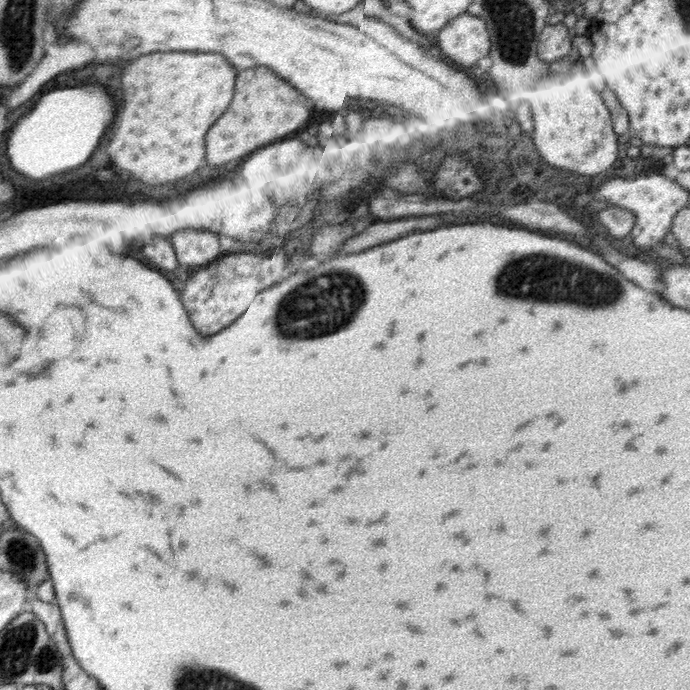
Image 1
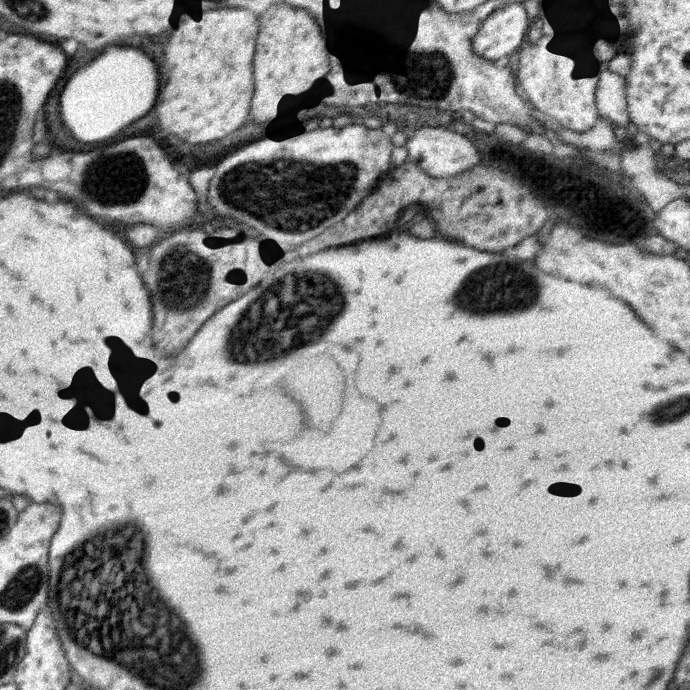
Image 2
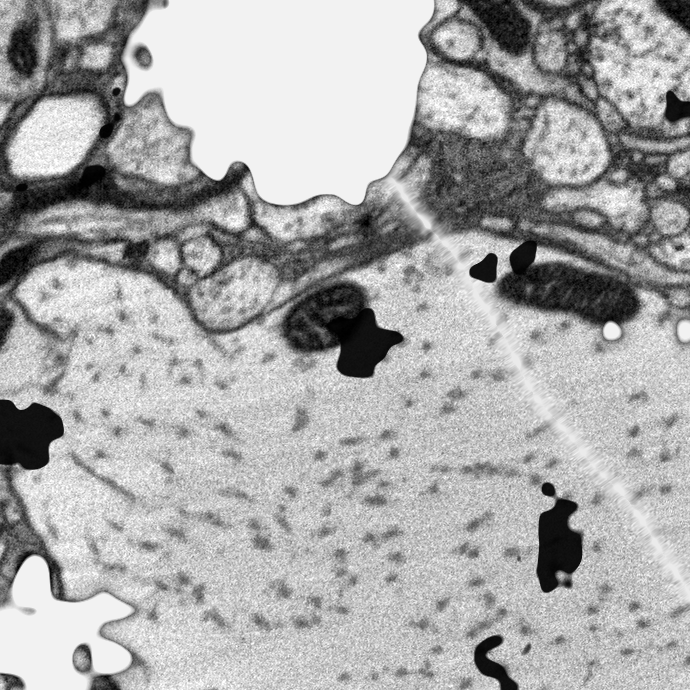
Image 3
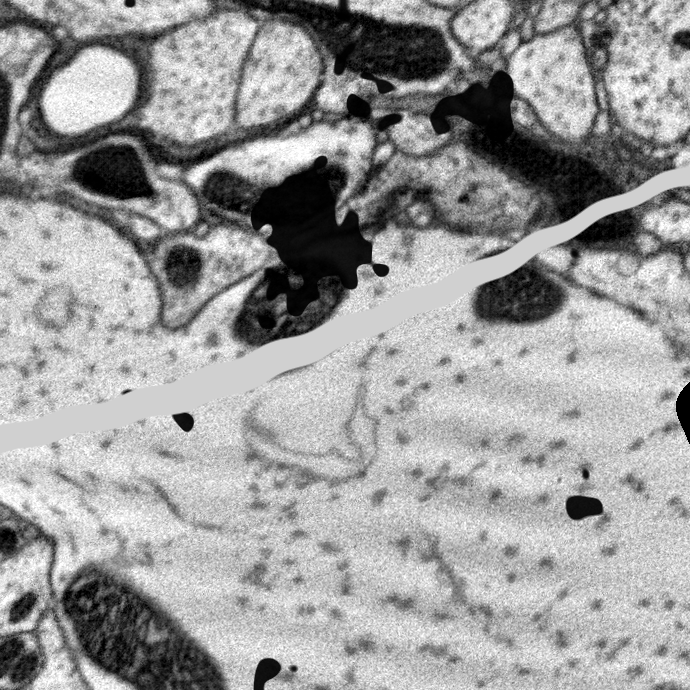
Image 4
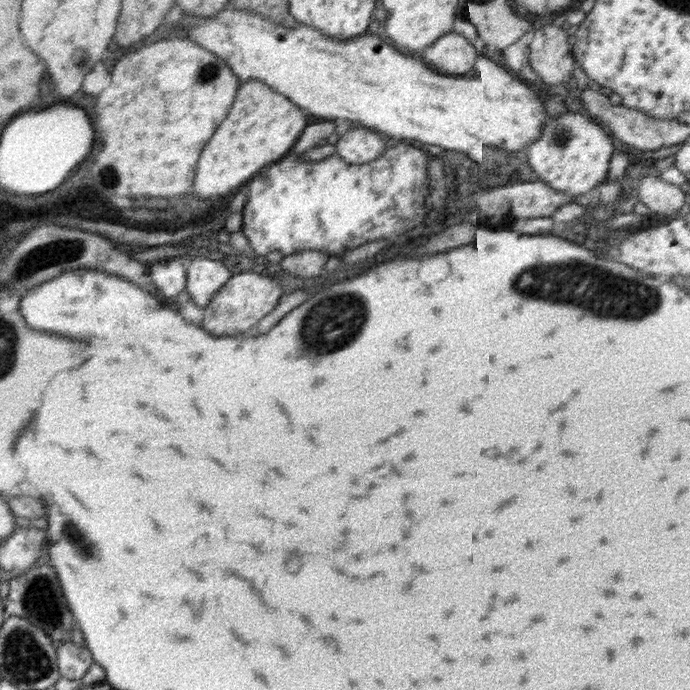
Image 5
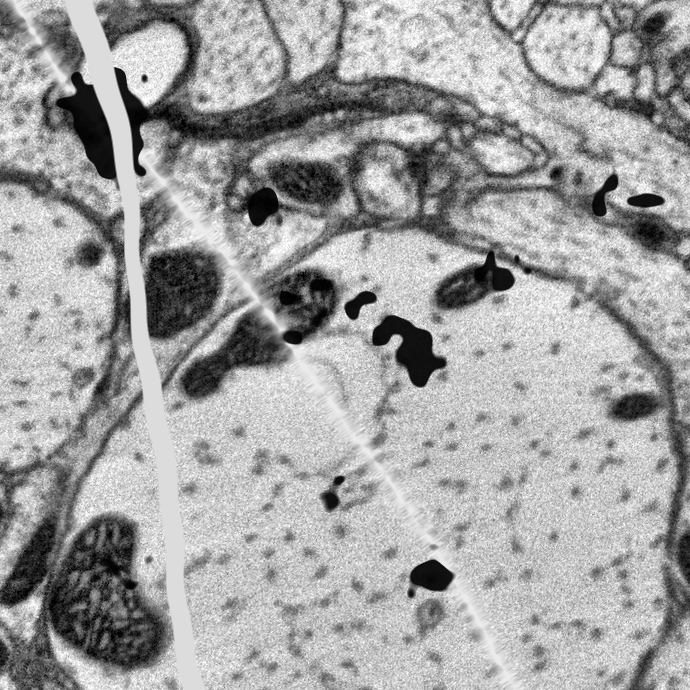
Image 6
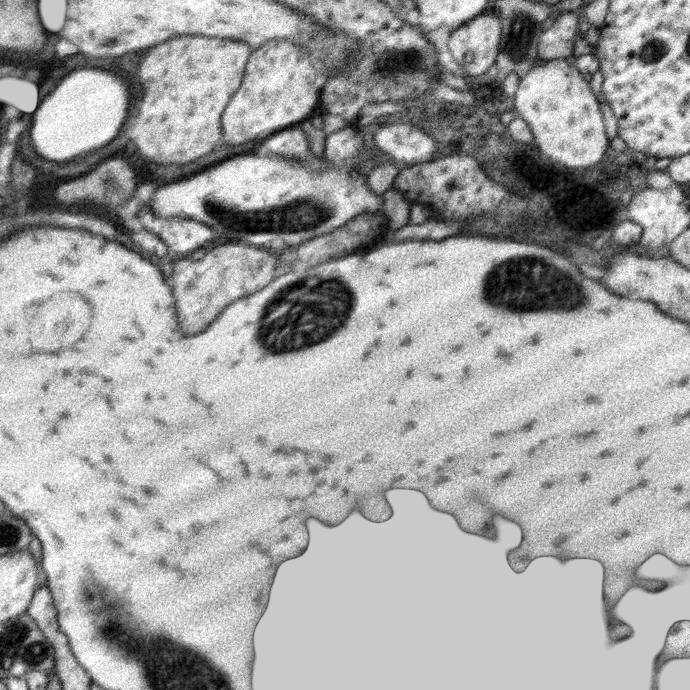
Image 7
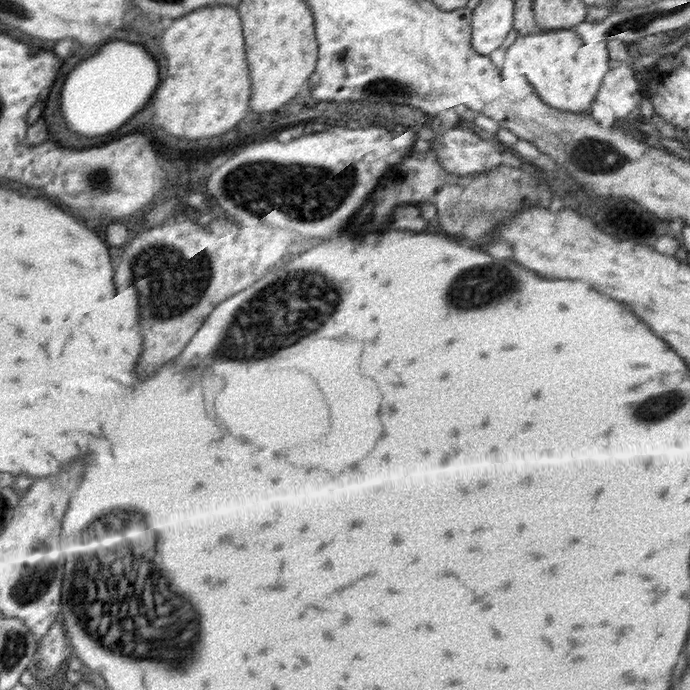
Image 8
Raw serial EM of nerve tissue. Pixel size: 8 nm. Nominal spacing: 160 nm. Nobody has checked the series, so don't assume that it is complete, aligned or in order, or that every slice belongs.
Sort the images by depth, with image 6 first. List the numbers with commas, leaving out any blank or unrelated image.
6, 8, 2, 4, 7, 1, 3, 5

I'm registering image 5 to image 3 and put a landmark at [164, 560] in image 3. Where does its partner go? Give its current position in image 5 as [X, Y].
[161, 566]

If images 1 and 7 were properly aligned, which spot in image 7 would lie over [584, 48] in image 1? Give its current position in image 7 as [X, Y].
[586, 53]

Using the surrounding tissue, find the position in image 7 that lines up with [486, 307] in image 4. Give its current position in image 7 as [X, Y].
[483, 299]

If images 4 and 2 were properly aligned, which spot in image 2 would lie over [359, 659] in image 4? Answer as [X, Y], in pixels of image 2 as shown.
[353, 642]

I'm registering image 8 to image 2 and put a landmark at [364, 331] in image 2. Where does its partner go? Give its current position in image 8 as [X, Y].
[367, 327]

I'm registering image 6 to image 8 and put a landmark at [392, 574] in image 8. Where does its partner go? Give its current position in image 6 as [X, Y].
[396, 581]

